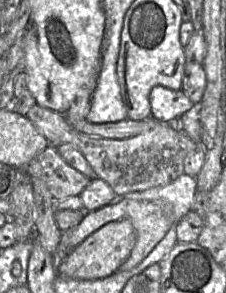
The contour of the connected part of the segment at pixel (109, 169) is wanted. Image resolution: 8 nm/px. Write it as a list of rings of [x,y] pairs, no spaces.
[[[37,104],[27,112],[25,117],[30,120],[36,129],[44,136],[49,144],[48,146],[56,148],[60,145],[70,144],[79,150],[93,169],[96,177],[104,180],[113,189],[116,195],[144,191],[171,183],[184,173],[184,159],[188,152],[196,145],[195,141],[179,130],[179,121],[157,122],[149,131],[127,139],[106,139],[77,132],[67,122],[64,114],[42,108]]]

